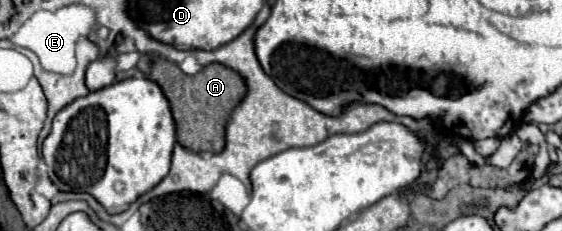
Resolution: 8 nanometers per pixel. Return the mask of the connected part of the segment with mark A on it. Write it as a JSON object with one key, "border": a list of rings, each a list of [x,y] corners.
{"border":[[[141,55],[137,69],[145,77],[155,81],[161,87],[163,95],[167,97],[173,111],[173,119],[177,123],[177,139],[181,147],[191,149],[195,153],[199,151],[219,153],[225,147],[225,125],[229,121],[231,111],[245,97],[245,83],[235,71],[219,63],[211,63],[203,67],[197,75],[189,77],[175,63],[167,59],[159,61],[149,55]]]}

